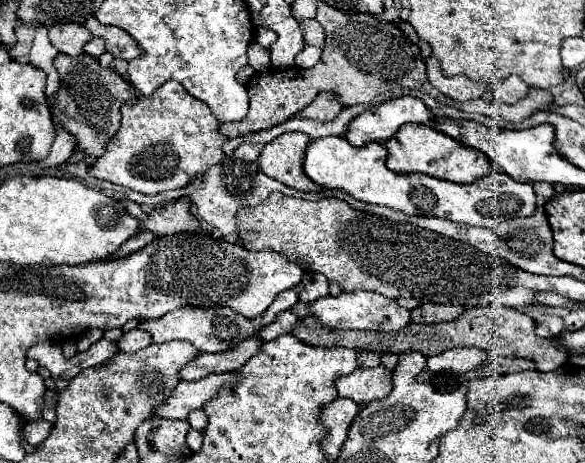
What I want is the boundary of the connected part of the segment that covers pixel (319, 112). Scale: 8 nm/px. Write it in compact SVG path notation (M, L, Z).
M319 93L319 97L309 103L303 111L299 111L297 115L299 117L305 117L305 119L315 119L315 121L333 121L337 117L337 113L343 109L343 105L335 99L335 95L331 93Z

